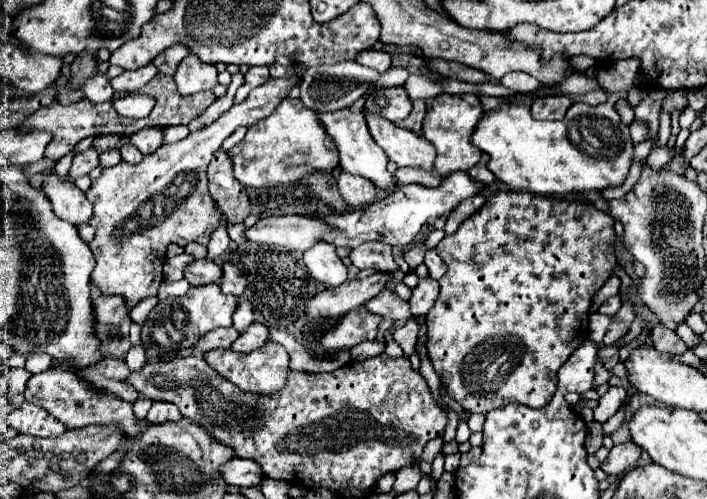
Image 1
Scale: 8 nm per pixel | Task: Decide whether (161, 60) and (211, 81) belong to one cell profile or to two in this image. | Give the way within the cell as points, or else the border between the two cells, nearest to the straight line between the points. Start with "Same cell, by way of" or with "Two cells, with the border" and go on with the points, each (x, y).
Two cells, with the border (173, 77), (175, 75), (175, 72), (177, 71), (177, 66), (179, 66), (179, 64), (190, 53)

